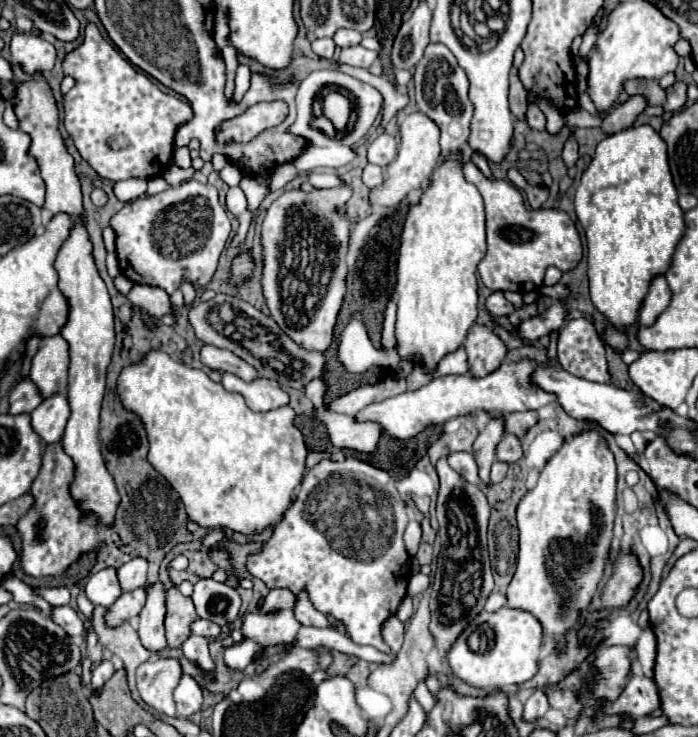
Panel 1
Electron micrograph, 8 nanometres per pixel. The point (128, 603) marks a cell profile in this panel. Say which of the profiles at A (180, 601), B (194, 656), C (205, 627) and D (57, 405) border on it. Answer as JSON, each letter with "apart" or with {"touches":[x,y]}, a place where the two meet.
{"A":"apart","B":"apart","C":"apart","D":"apart"}

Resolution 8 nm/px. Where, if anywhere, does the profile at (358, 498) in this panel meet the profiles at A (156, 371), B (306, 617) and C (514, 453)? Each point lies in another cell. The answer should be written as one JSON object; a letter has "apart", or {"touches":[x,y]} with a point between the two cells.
{"A":{"touches":[292,498]},"B":{"touches":[311,601]},"C":"apart"}

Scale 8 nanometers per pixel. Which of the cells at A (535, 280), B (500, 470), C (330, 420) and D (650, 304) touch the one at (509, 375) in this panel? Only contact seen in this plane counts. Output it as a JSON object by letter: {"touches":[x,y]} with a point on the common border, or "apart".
{"A":"apart","B":"apart","C":{"touches":[367,422]},"D":"apart"}

